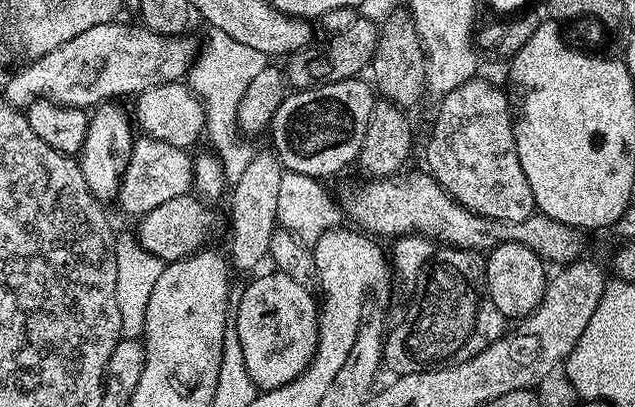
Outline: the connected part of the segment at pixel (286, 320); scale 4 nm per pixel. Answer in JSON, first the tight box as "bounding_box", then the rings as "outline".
{"bounding_box":[234,274,320,391],"outline":[[[257,274],[257,279],[241,293],[240,304],[234,307],[246,373],[260,391],[278,389],[297,379],[315,357],[320,340],[318,303],[312,300],[313,292],[288,275],[271,274]]]}

